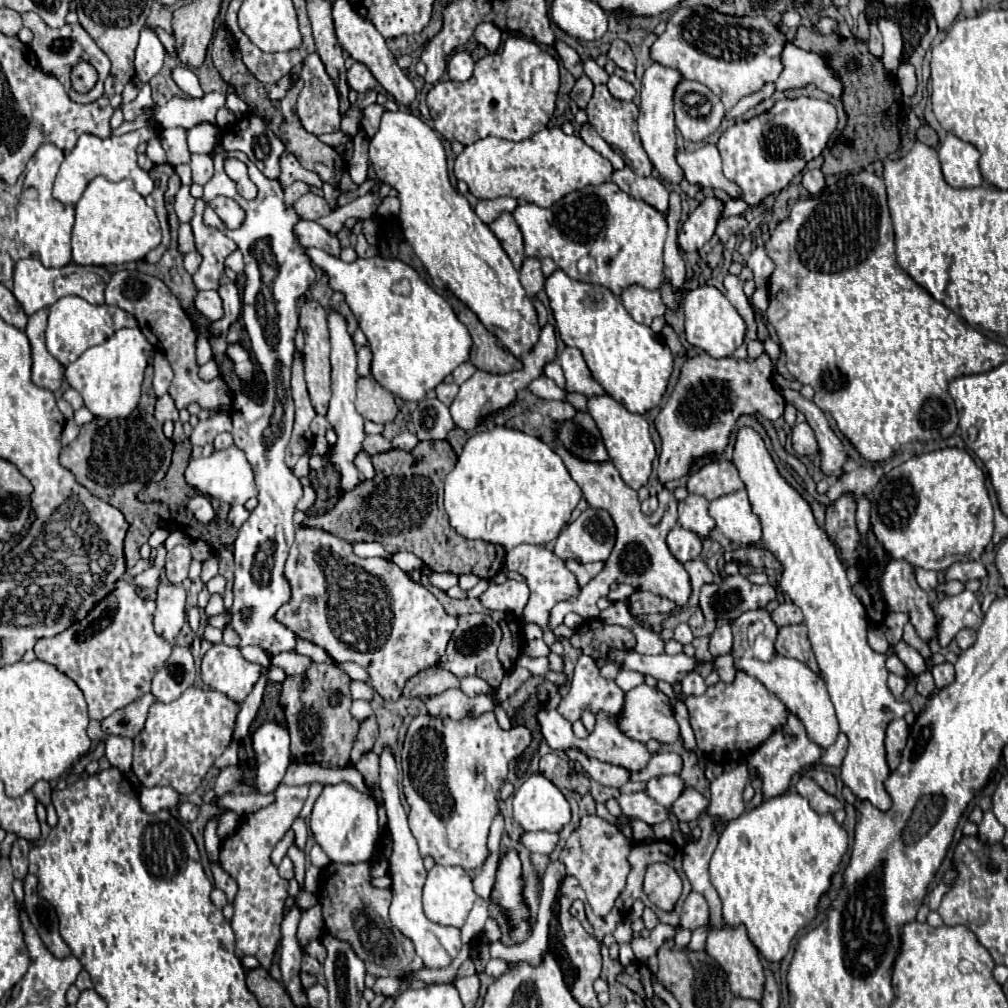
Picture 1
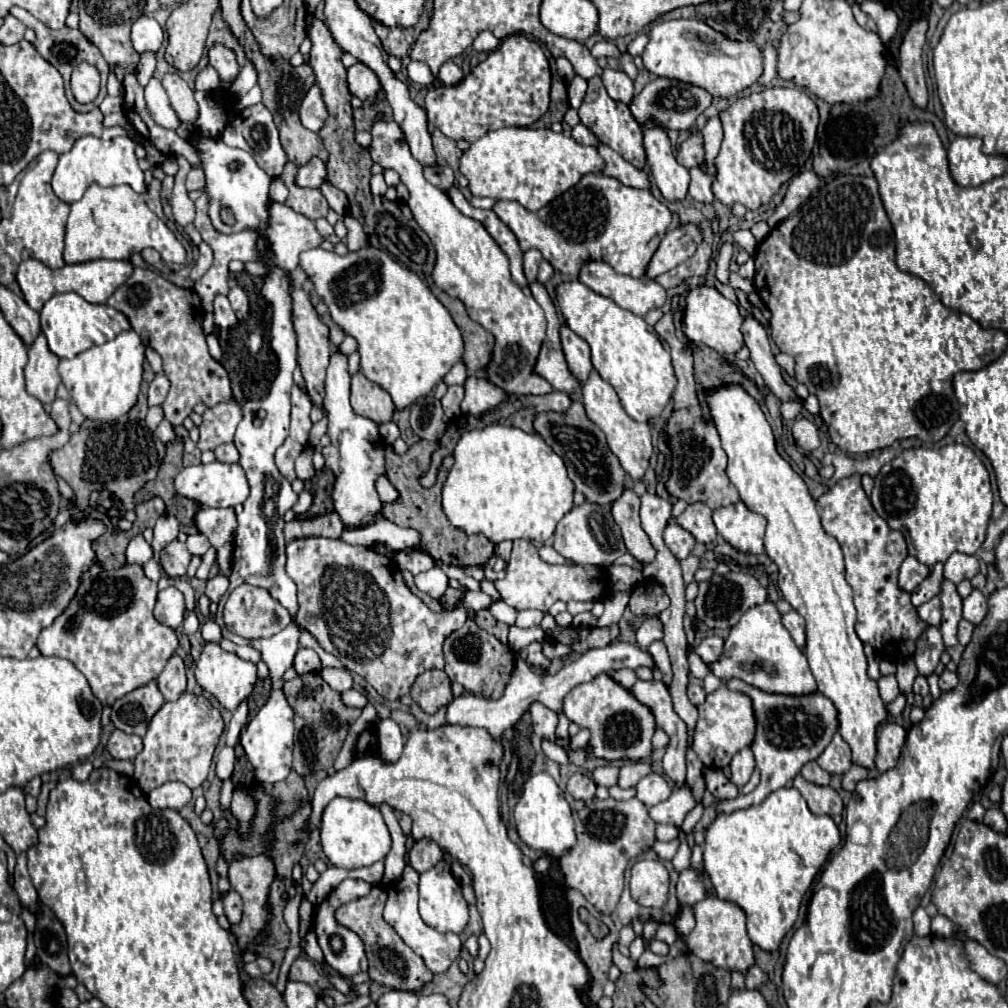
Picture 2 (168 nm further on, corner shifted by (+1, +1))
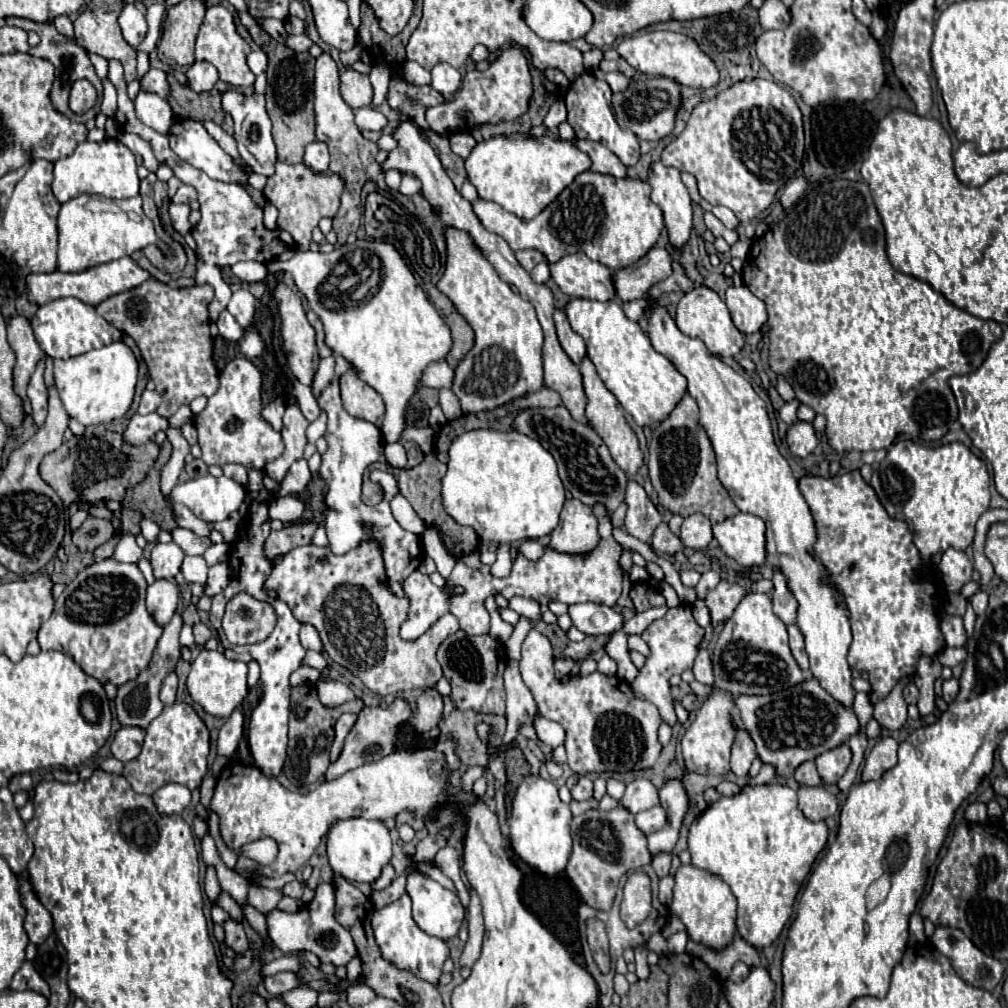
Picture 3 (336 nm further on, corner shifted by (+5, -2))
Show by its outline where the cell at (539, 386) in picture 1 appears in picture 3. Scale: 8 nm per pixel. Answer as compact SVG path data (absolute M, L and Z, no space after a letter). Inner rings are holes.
M447 225L443 237L447 245L447 261L437 289L453 301L455 309L475 331L475 345L457 365L451 387L461 401L463 413L493 409L511 399L535 393L543 387L543 331L535 307L521 299L521 295L497 275L495 267L475 247L467 231Z

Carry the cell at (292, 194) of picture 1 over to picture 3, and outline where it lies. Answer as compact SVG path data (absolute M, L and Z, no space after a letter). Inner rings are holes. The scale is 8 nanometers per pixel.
M321 141L309 143L305 149L305 161L303 163L315 175L323 175L327 171L327 165L329 165L329 153L325 149L325 143L321 143Z

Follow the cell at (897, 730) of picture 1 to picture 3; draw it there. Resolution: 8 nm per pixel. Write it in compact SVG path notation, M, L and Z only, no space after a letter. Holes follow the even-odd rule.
M881 737L871 749L863 767L863 781L881 777L887 769L897 765L897 741L893 737Z

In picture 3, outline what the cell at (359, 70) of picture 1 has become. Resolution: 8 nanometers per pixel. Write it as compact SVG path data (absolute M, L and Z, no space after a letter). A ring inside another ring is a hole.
M357 71L341 73L341 97L353 109L371 105L373 87L371 87L369 75L363 75L363 73L357 73Z

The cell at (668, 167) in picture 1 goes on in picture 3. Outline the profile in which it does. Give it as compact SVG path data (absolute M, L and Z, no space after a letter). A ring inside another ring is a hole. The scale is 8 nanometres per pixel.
M661 161L649 167L651 201L661 207L665 215L665 225L669 229L669 241L681 247L689 239L691 223L691 199L687 187L681 181L681 173L675 167L667 167Z

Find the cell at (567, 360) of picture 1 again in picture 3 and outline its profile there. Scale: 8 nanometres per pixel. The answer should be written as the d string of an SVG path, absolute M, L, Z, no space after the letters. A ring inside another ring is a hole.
M555 311L555 327L557 327L557 337L559 337L559 343L563 347L563 351L569 355L569 359L579 365L585 355L587 355L587 349L585 349L585 341L581 335L577 335L571 327L569 327L569 321L567 321L567 315L563 311Z

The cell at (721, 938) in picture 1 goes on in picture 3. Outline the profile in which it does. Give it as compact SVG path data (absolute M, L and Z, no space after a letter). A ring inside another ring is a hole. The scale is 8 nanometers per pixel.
M681 865L675 873L675 889L671 913L683 921L687 927L689 939L701 943L713 951L723 951L733 943L735 937L735 915L737 915L737 899L733 897L727 883L723 883L717 875L711 875L693 865Z

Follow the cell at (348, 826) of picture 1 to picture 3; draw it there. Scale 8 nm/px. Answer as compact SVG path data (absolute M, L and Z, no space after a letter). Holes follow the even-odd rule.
M363 817L337 819L327 831L327 857L333 871L349 881L371 883L381 875L381 869L391 859L391 835L383 821L371 821Z

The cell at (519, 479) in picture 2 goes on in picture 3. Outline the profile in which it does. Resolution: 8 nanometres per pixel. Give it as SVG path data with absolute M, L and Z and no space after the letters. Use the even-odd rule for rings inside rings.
M475 429L459 435L449 447L449 469L443 477L443 507L459 523L477 531L481 541L487 543L515 543L521 539L539 539L549 535L559 521L565 503L565 489L557 475L557 463L539 441L517 431L491 431Z

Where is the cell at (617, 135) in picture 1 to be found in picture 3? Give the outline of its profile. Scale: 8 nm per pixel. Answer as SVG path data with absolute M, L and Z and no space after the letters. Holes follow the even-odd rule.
M583 73L577 81L571 83L571 89L565 95L567 113L569 113L567 123L575 129L577 139L589 139L589 141L603 143L623 161L623 165L633 167L639 161L639 139L635 137L635 133L631 129L621 127L615 121L609 97L611 97L611 91L605 81L595 79L591 73Z

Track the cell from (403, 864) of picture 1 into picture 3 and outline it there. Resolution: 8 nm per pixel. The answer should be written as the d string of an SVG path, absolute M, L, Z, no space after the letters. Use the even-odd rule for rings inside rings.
M407 893L401 895L397 901L385 905L383 909L377 909L373 913L371 927L373 927L373 933L375 933L379 947L383 951L383 957L387 961L391 961L399 969L413 971L423 981L437 985L437 981L441 977L441 967L443 967L445 959L449 957L449 947L443 939L431 937L417 927L417 923L411 917L411 899Z

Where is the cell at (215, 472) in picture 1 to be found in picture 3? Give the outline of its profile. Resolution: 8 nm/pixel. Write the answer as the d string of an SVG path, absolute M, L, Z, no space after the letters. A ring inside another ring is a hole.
M197 477L187 483L177 483L171 491L171 499L187 505L197 517L217 523L237 511L245 499L245 489L231 477Z

